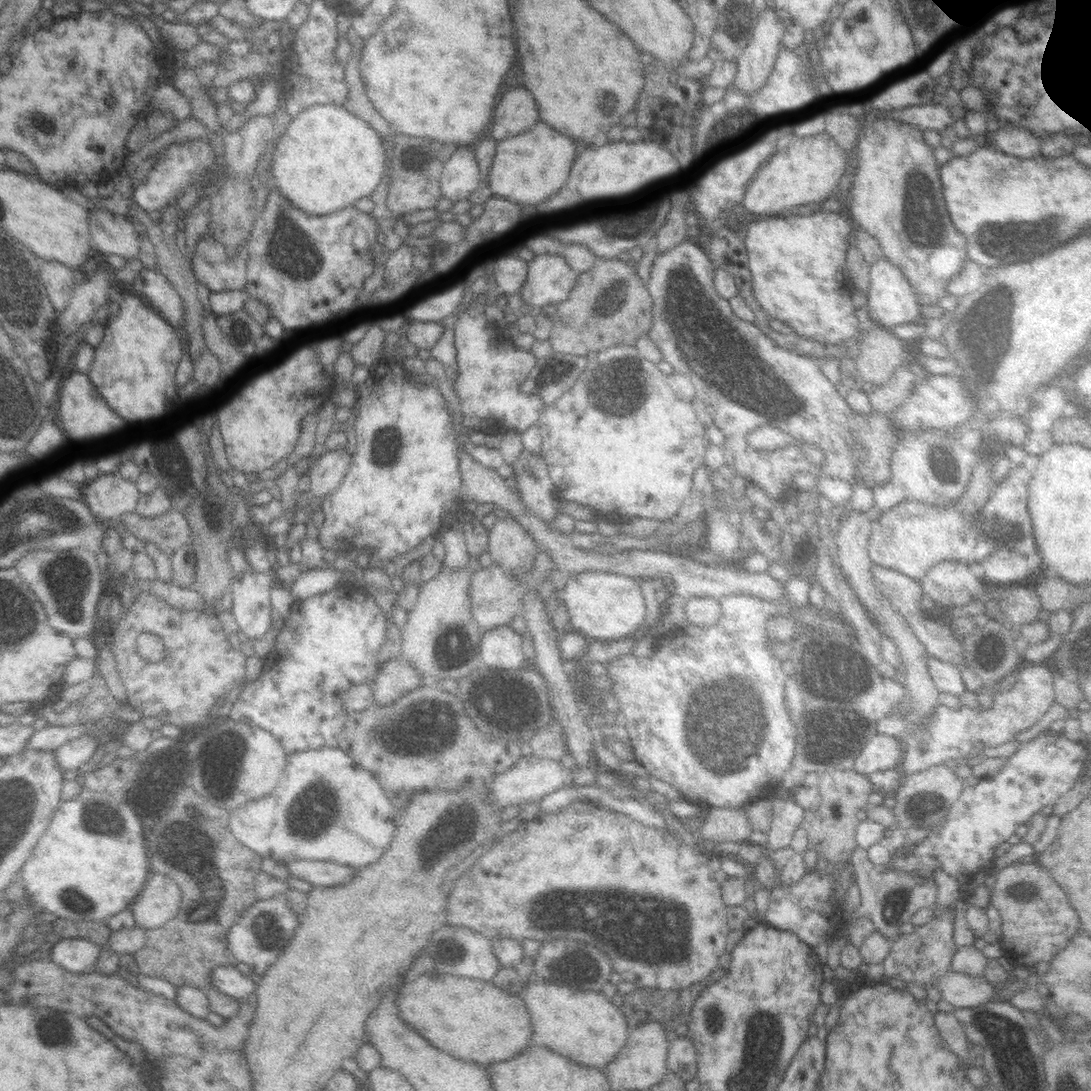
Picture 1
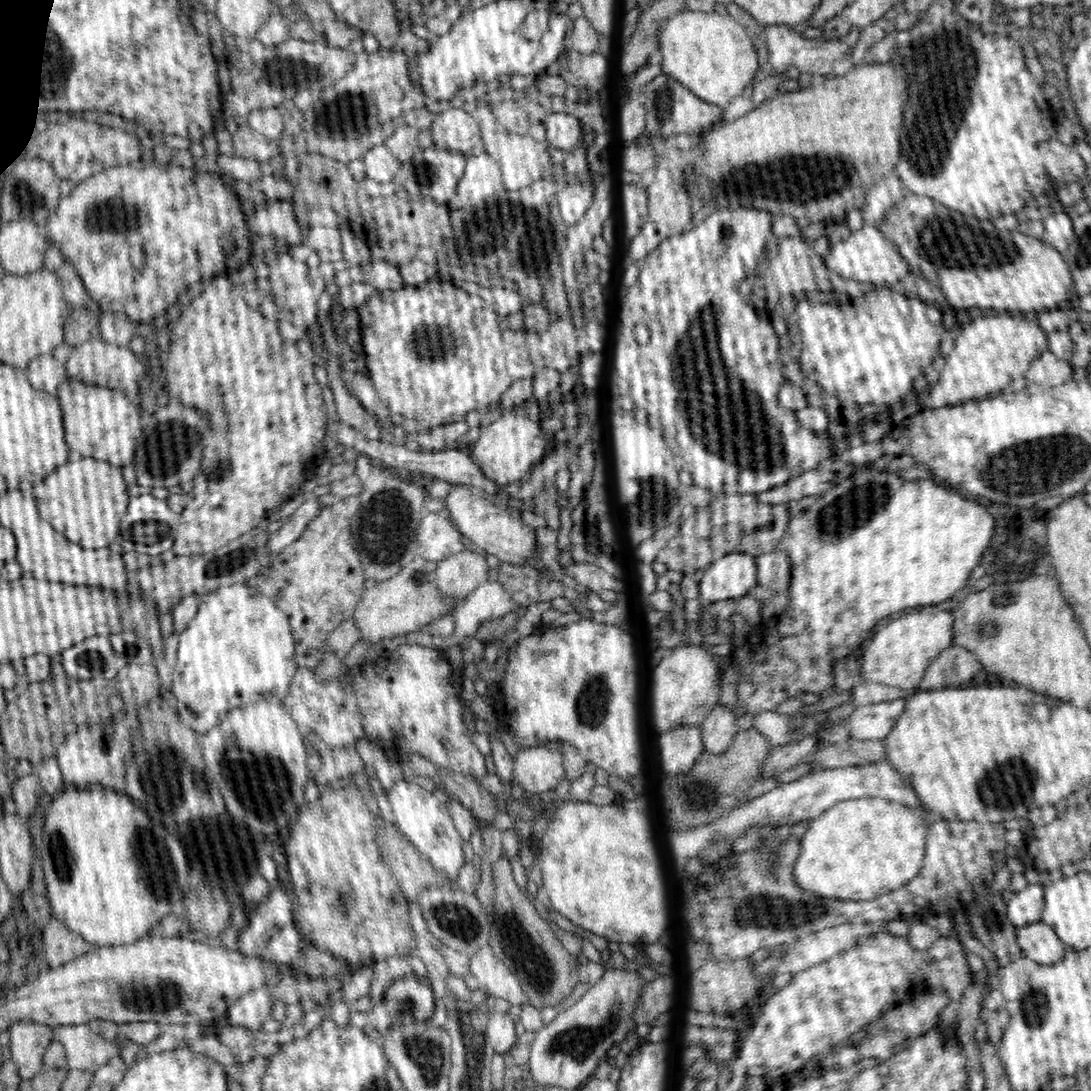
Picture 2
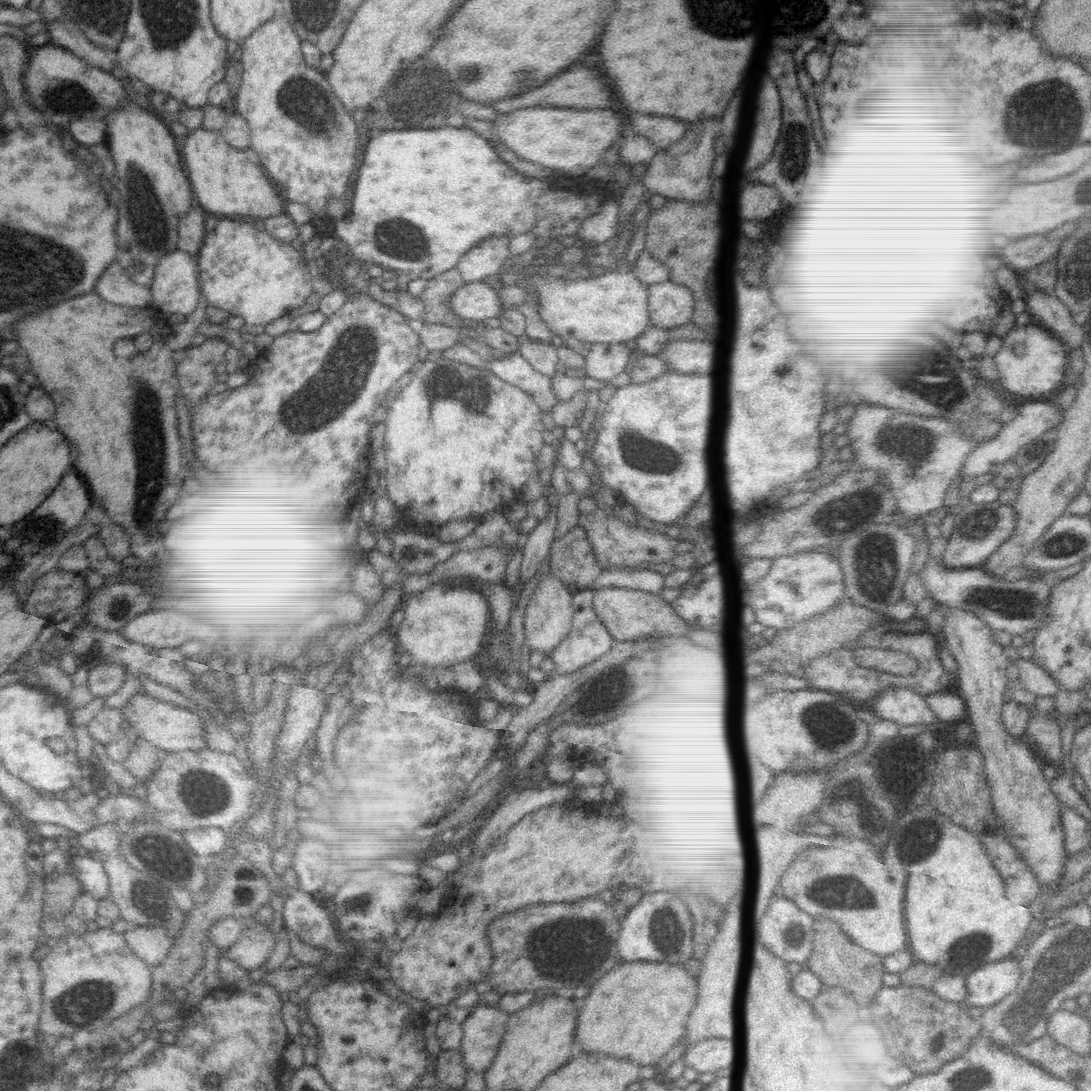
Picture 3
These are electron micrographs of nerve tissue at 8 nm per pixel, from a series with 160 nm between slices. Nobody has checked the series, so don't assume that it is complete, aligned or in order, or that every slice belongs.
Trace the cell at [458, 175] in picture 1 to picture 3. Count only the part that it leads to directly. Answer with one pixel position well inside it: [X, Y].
[667, 132]

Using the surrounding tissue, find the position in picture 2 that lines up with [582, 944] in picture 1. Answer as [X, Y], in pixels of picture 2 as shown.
[195, 443]

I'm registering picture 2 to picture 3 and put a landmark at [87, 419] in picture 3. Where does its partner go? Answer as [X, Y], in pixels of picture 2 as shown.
[759, 127]

